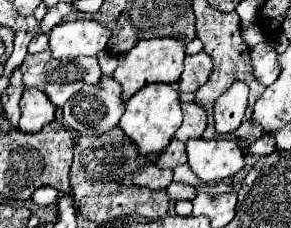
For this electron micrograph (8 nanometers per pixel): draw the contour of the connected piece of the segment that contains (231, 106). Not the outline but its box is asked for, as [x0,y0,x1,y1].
[214,81,249,133]

